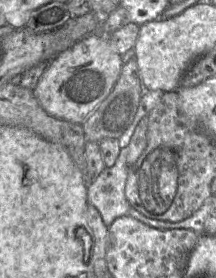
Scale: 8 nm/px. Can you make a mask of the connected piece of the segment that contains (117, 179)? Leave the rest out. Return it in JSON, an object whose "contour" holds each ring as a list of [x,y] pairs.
{"contour":[[[128,146],[121,148],[120,153],[113,166],[104,170],[87,186],[88,203],[93,205],[100,213],[104,224],[109,227],[112,222],[120,217],[128,215],[132,207],[125,196],[125,185],[129,166],[127,164]]]}

